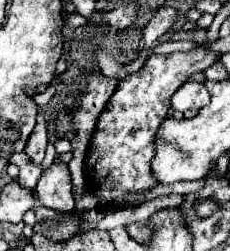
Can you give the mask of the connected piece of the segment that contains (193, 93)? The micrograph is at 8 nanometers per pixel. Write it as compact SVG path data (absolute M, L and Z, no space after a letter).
M187 81L171 99L173 109L187 111L187 109L203 109L203 105L209 105L209 91L199 81Z

